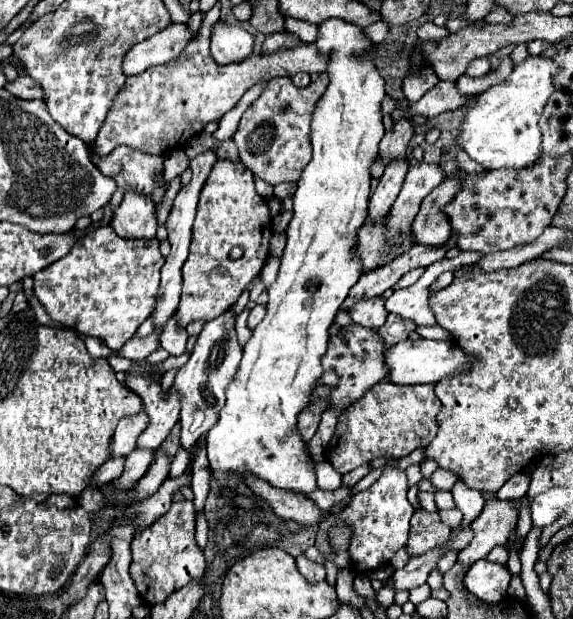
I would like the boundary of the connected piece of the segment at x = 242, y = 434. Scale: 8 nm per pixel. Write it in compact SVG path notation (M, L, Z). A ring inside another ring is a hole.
M326 20L326 24L318 26L320 36L316 46L320 52L330 54L328 74L330 84L324 96L320 98L314 116L312 116L312 148L314 156L302 172L298 180L298 188L294 192L294 218L288 224L286 248L282 254L282 264L278 270L276 282L268 288L268 304L264 320L254 328L252 338L244 346L242 362L234 376L244 376L238 380L232 392L232 382L226 390L226 406L222 408L222 416L218 424L208 432L208 460L214 480L220 486L220 498L216 502L218 522L230 524L238 516L238 504L234 496L238 494L238 482L244 482L248 474L276 486L282 490L300 490L308 494L316 490L316 474L312 470L310 454L306 450L306 442L300 438L296 428L296 418L300 410L304 410L310 402L310 394L324 374L322 358L328 350L328 328L334 322L334 316L346 300L350 288L358 282L362 274L362 262L356 254L356 236L358 228L366 220L368 198L370 198L370 166L376 160L378 144L384 136L380 102L384 100L384 80L380 78L376 66L366 60L366 52L374 46L364 34L362 28L354 28L354 24L346 24L344 20ZM228 474L236 474L236 482L228 480Z

